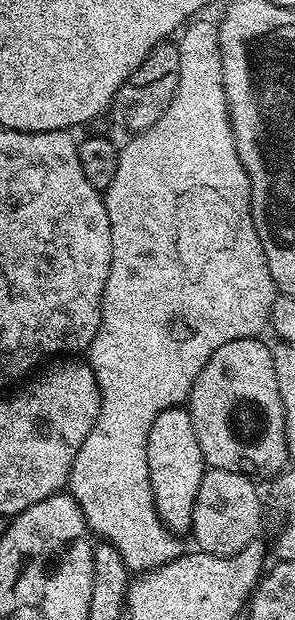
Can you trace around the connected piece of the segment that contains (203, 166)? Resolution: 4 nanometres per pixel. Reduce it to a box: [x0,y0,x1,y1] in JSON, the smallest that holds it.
[67,16,278,572]

